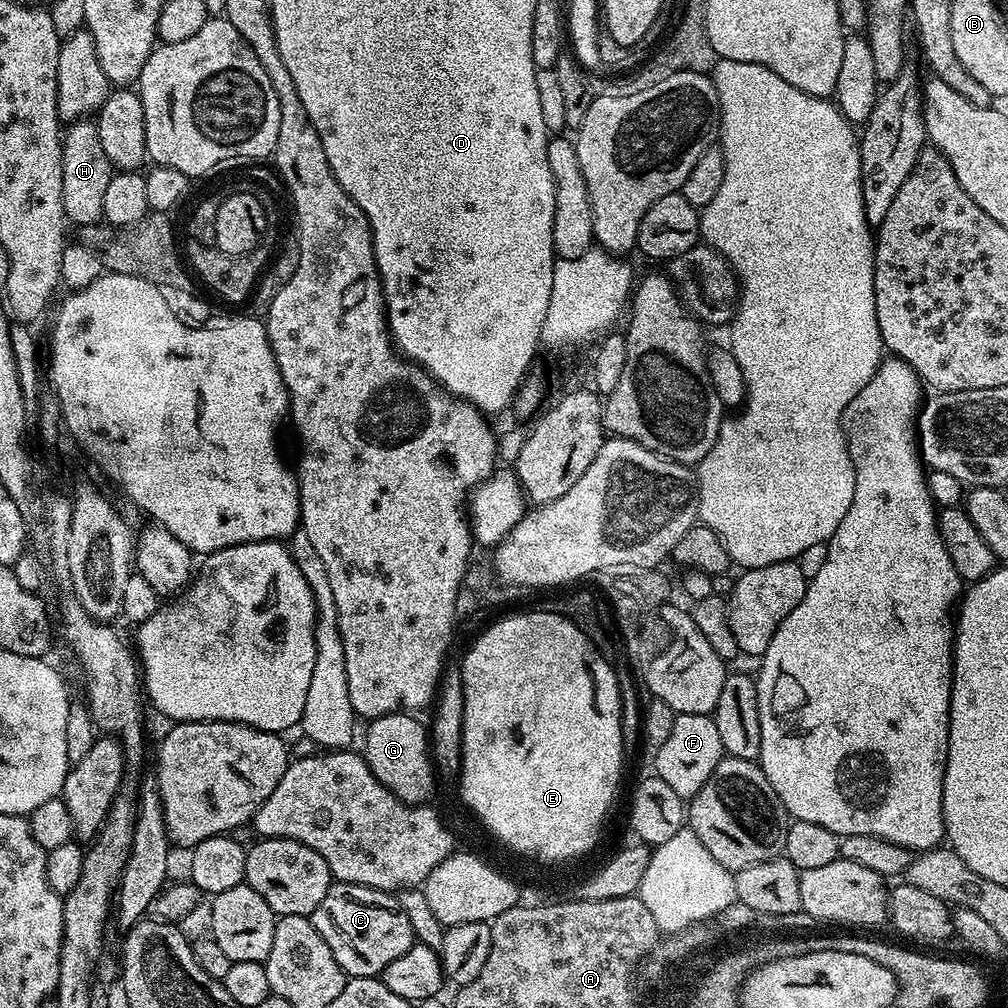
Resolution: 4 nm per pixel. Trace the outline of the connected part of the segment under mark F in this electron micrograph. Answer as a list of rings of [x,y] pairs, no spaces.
[[[679,714],[670,730],[670,738],[666,738],[666,742],[655,749],[654,772],[662,778],[662,782],[666,782],[666,786],[670,786],[670,790],[674,790],[674,794],[688,802],[698,794],[698,790],[702,790],[702,786],[706,786],[706,778],[714,774],[714,766],[718,766],[725,755],[718,726],[711,715]]]

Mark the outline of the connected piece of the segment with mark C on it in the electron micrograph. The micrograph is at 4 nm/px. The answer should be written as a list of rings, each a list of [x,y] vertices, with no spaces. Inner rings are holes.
[[[334,882],[310,919],[318,934],[326,938],[326,946],[330,946],[340,969],[349,977],[379,977],[394,958],[402,958],[414,943],[410,918],[400,909],[399,899],[377,888]]]

